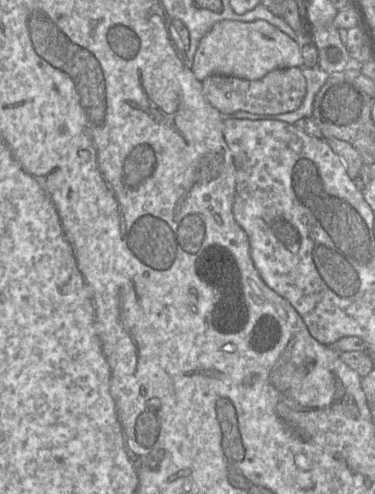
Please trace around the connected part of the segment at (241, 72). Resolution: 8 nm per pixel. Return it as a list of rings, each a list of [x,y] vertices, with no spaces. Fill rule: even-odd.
[[[223,20],[217,22],[201,39],[191,70],[202,82],[211,75],[257,80],[276,69],[303,66],[301,46],[267,21]]]

